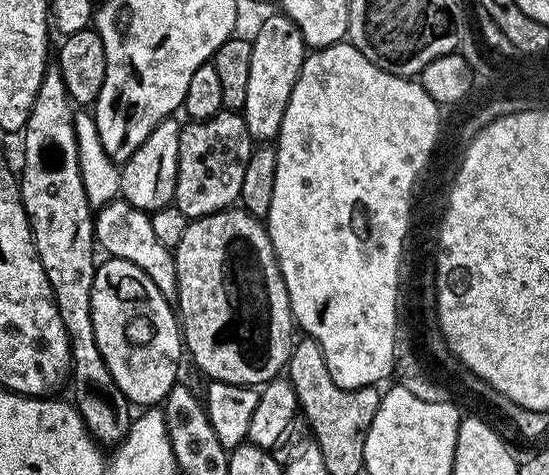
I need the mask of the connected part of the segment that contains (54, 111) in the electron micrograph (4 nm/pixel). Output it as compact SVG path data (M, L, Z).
M49 69L43 74L41 89L21 140L25 165L19 179L19 198L23 201L39 260L49 277L55 304L71 342L69 379L72 384L75 382L73 402L96 443L118 445L130 436L127 434L131 431L133 407L125 393L121 393L117 381L113 381L113 373L109 373L109 365L105 365L105 357L101 357L93 333L91 294L97 266L97 244L93 208L86 197L78 161L75 114L62 73Z

